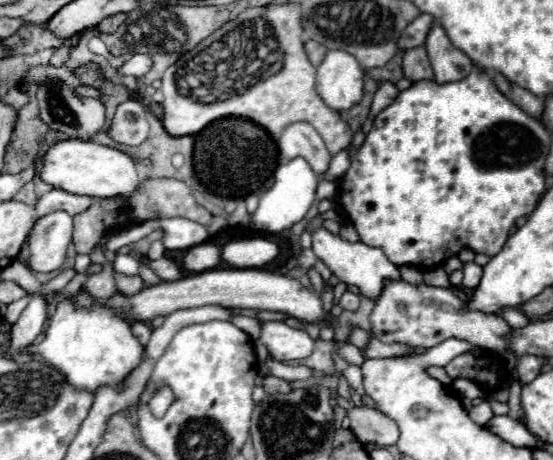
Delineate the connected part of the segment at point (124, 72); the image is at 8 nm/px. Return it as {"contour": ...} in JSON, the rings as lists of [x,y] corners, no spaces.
{"contour":[[[135,54],[133,58],[129,58],[129,60],[119,68],[119,74],[121,74],[121,76],[141,78],[149,68],[151,68],[151,58],[145,56],[145,54]]]}

